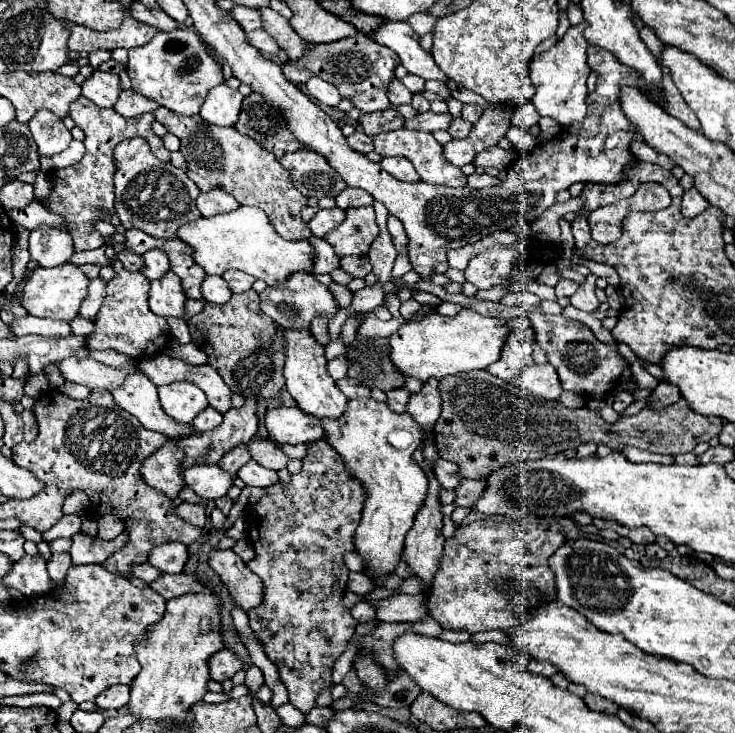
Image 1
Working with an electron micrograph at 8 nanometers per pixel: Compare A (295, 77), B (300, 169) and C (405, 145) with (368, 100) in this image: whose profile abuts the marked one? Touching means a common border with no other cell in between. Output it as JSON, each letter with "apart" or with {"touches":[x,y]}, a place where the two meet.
{"A":{"touches":[302,67]},"B":"apart","C":"apart"}

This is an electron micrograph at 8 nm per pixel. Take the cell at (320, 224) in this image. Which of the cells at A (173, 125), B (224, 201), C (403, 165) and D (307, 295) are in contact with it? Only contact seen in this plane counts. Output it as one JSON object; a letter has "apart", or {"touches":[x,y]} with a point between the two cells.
{"A":{"touches":[310,229]},"B":"apart","C":"apart","D":"apart"}

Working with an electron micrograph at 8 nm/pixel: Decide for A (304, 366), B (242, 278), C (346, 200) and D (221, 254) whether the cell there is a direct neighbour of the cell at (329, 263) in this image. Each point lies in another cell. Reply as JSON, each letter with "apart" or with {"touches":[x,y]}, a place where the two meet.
{"A":"apart","B":"apart","C":"apart","D":{"touches":[314,255]}}

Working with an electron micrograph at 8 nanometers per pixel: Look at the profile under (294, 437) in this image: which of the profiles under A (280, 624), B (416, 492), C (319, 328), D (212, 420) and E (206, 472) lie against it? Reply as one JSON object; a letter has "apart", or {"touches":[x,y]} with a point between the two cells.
{"A":{"touches":[317,440]},"B":{"touches":[323,428]},"C":"apart","D":"apart","E":"apart"}

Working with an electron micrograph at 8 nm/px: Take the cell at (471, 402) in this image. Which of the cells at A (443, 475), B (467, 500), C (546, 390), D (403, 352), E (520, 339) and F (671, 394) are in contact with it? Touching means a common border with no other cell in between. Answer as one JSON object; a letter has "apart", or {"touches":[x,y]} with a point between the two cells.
{"A":{"touches":[455,463]},"B":{"touches":[473,478]},"C":{"touches":[532,393]},"D":{"touches":[462,372]},"E":{"touches":[497,376]},"F":{"touches":[663,407]}}

